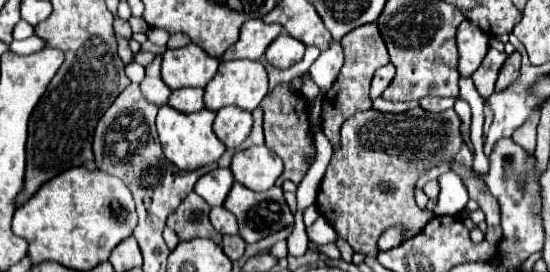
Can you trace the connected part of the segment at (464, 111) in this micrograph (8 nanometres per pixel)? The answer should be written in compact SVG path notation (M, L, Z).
M456 100L454 104L454 110L457 112L461 119L461 133L463 134L463 140L465 145L469 147L471 152L474 154L473 145L470 139L470 126L472 120L471 109L468 103L464 100Z

